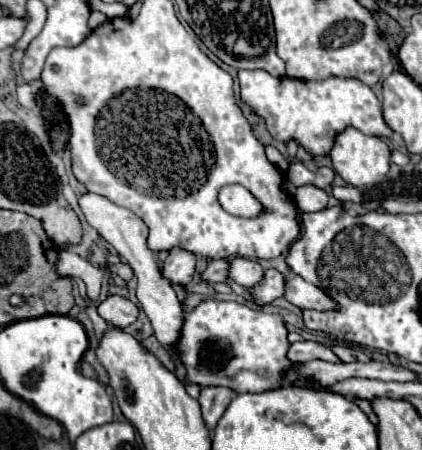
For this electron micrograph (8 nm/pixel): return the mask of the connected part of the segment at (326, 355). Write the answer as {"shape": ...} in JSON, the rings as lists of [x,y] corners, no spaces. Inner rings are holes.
{"shape":[[[293,342],[293,344],[289,344],[287,358],[291,362],[307,362],[307,360],[315,360],[315,358],[339,362],[339,358],[327,346],[321,346],[317,342]]]}

